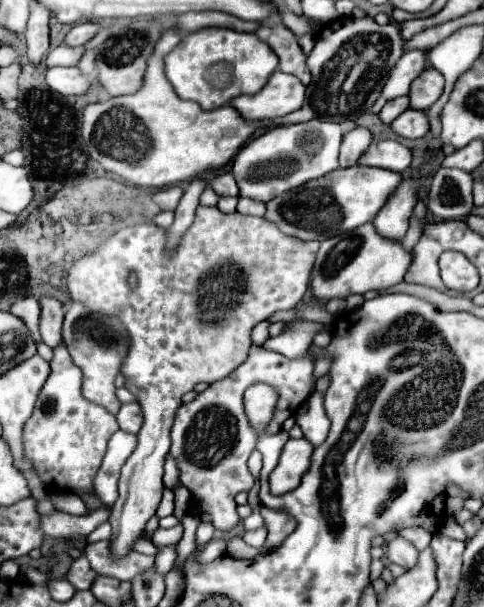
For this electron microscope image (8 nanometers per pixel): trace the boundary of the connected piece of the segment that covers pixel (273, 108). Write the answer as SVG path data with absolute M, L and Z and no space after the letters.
M276 71L256 95L240 95L230 101L244 119L274 119L302 107L306 87L288 73Z

